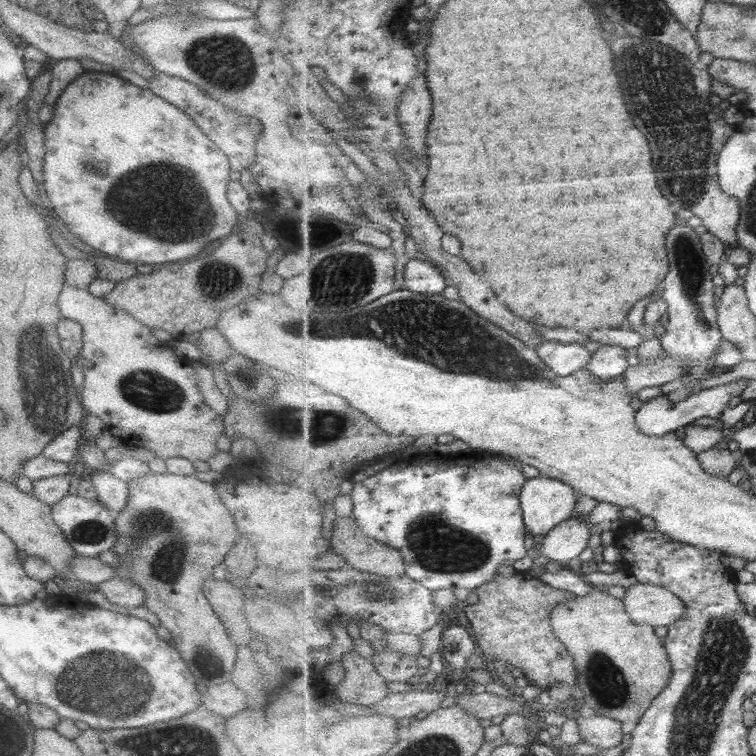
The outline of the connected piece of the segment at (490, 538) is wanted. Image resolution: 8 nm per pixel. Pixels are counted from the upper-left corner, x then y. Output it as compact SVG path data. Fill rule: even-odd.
M429 452L429 454L421 454L421 456L415 456L415 458L401 461L401 464L397 463L393 466L383 469L381 472L371 475L371 477L363 479L361 482L356 482L348 487L351 492L354 502L353 517L357 520L361 529L365 531L367 536L380 540L381 543L387 544L392 548L395 548L403 557L405 565L407 566L407 575L413 578L416 582L422 584L429 591L435 592L437 590L453 590L453 589L467 589L474 590L474 592L481 586L488 584L489 582L497 579L497 568L501 564L505 564L507 560L516 561L521 560L527 556L529 549L525 548L525 534L527 534L527 525L525 525L524 510L521 507L521 493L525 488L525 483L529 481L522 472L522 462L517 458L511 458L511 456L504 456L496 453L486 452L473 452L468 455L464 455L461 460L453 460L451 456L445 456L443 458L443 464L439 462L435 466L435 454Z

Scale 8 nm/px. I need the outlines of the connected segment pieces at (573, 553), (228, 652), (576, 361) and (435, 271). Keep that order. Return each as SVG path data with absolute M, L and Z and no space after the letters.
M582 517L567 518L544 537L541 555L565 566L575 560L589 546L591 529Z
M150 471L141 478L126 482L128 497L125 506L113 518L116 544L110 551L121 561L121 566L114 569L115 578L129 580L140 587L142 606L155 614L160 625L168 630L181 659L187 662L187 669L198 683L209 687L230 681L237 646L227 637L225 627L211 609L202 592L202 583L212 578L214 566L223 563L223 558L239 538L231 514L219 499L214 485L199 480L194 474L181 476Z
M544 341L536 352L561 376L585 369L593 357L593 353L581 344L561 344L559 341Z
M415 258L405 264L403 278L405 288L418 293L443 294L448 285L439 267Z

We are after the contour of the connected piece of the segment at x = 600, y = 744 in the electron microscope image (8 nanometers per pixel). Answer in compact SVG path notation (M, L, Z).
M589 714L577 718L583 740L598 748L613 749L625 738L623 723L606 716Z

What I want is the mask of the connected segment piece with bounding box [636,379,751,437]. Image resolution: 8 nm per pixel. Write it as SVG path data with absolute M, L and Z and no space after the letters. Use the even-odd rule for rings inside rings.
M738 379L725 383L724 385L718 385L710 387L705 390L695 391L684 401L672 403L667 399L667 396L657 396L653 400L647 400L639 410L636 411L637 425L641 427L641 430L649 436L662 437L665 434L674 433L675 430L683 428L683 426L690 425L691 422L703 418L703 416L709 416L717 419L720 414L723 414L723 410L729 407L731 404L731 398L733 396L741 396L747 388L747 384L751 382L751 379Z

